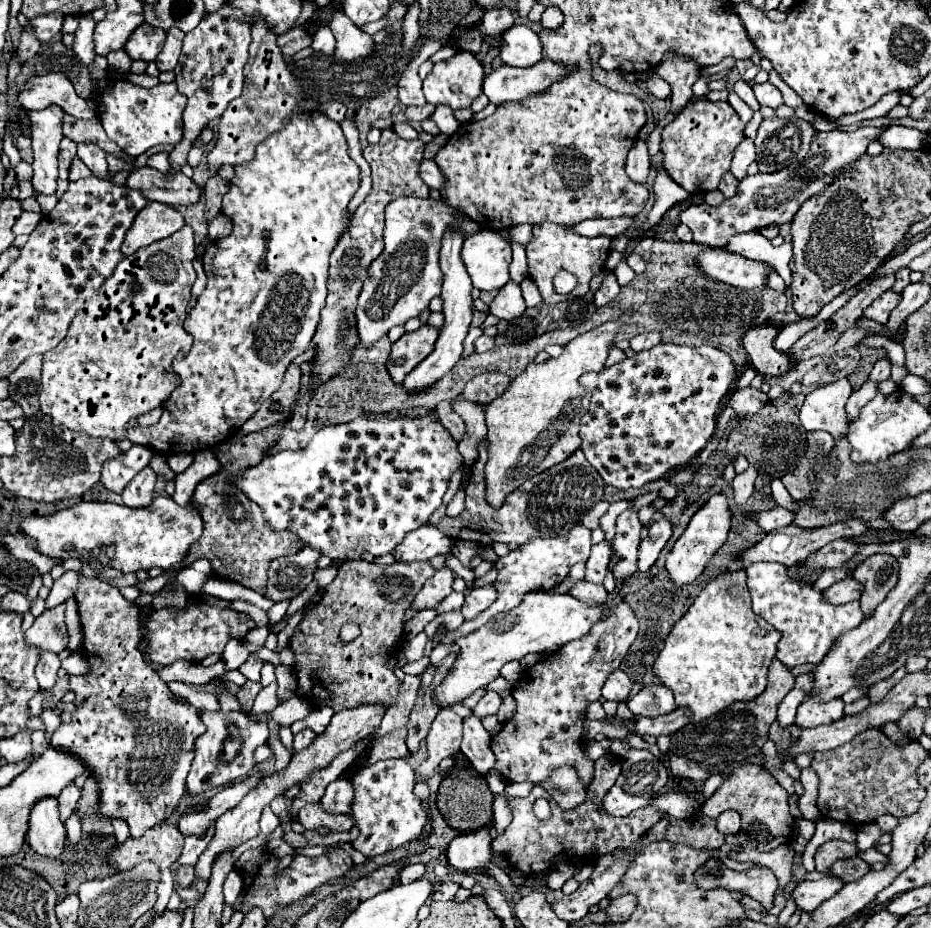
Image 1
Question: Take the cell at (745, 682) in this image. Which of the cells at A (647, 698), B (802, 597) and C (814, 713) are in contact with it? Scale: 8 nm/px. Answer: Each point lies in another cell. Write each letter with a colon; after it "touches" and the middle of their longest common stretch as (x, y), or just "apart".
A: touches (671, 692)
B: touches (760, 616)
C: apart

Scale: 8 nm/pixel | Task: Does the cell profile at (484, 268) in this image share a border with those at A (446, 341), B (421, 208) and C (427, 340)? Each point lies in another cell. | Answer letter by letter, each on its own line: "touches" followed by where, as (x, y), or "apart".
A: touches (464, 264)
B: touches (473, 234)
C: apart

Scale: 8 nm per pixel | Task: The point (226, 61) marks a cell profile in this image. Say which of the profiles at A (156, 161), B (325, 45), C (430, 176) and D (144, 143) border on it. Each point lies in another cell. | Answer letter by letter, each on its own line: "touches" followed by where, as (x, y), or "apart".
A: touches (169, 163)
B: apart
C: apart
D: touches (182, 112)

